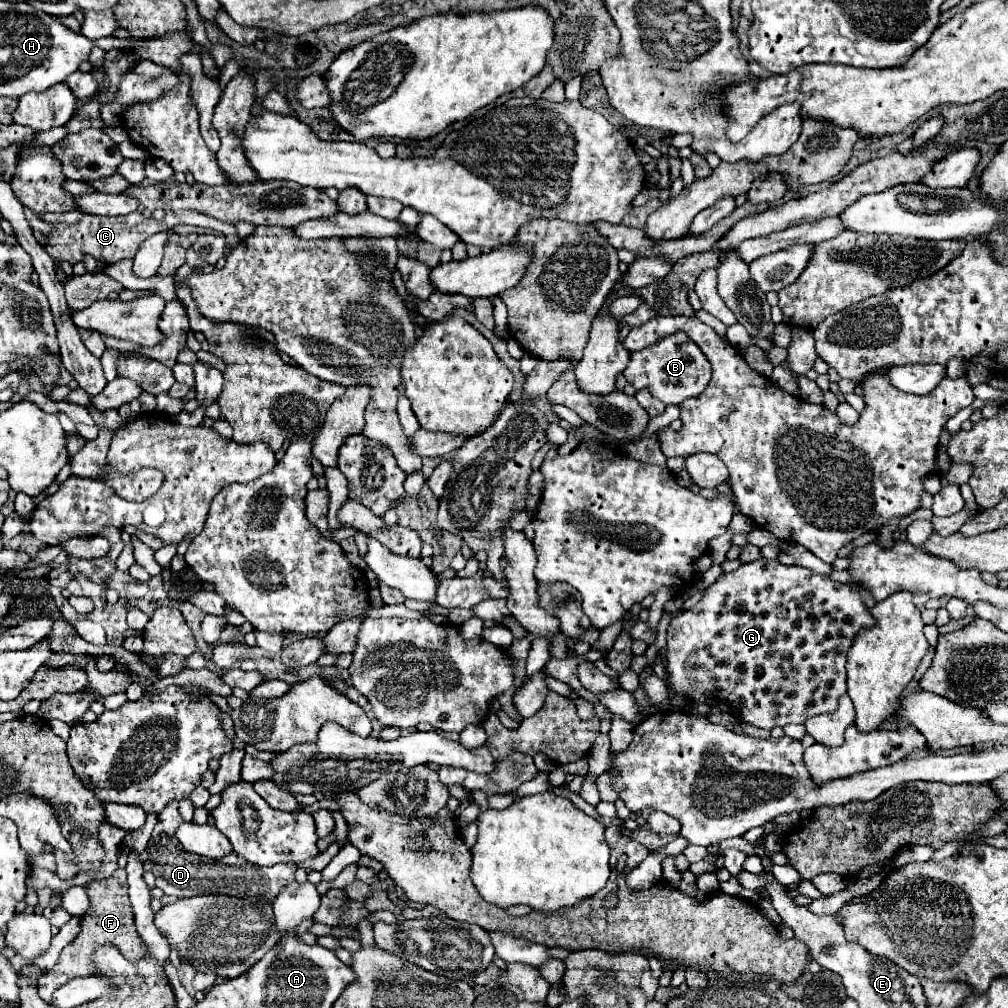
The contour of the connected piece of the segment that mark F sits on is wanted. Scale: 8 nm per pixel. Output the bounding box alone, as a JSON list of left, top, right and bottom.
[39,868,147,988]

